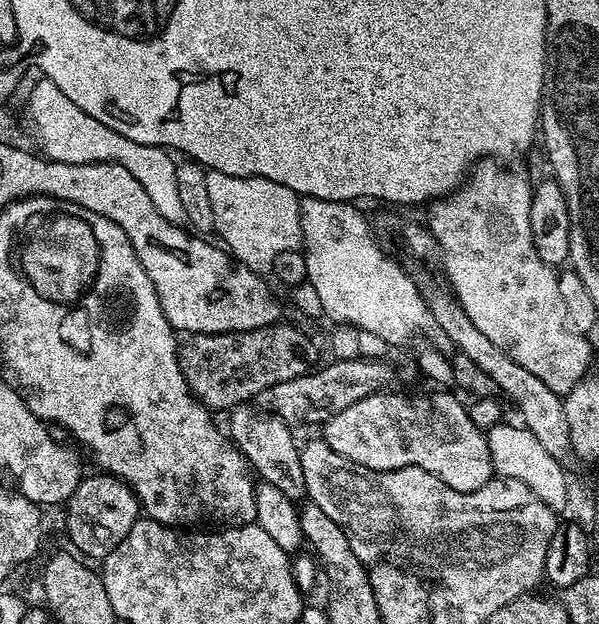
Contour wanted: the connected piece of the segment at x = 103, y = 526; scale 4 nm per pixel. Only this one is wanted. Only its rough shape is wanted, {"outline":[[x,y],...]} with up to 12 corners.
{"outline":[[85,476],[66,502],[68,537],[103,559],[142,510],[119,477]]}

